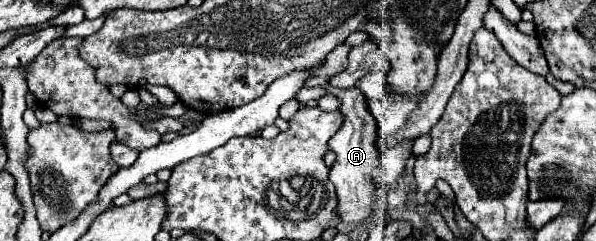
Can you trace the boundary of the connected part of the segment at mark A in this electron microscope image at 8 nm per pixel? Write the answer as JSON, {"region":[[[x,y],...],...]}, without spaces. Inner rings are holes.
{"region":[[[322,85],[324,93],[334,95],[340,101],[340,111],[344,115],[344,125],[330,139],[330,149],[336,153],[336,163],[330,169],[330,181],[336,187],[338,195],[338,215],[344,223],[364,223],[372,217],[374,211],[374,183],[372,173],[380,163],[380,147],[376,145],[378,129],[376,121],[366,105],[366,97],[360,89],[336,89],[334,85]]]}

